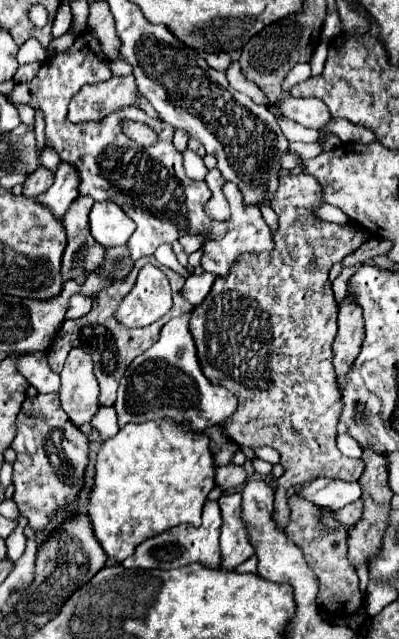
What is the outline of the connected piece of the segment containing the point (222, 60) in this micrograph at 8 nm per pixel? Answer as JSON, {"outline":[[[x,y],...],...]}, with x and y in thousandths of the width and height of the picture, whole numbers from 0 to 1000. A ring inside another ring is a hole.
{"outline":[[[514,81],[514,94],[519,94],[519,100],[529,100],[529,106],[554,110],[554,113],[564,113],[569,103],[579,100],[579,88],[569,81],[544,81],[544,85]]]}

